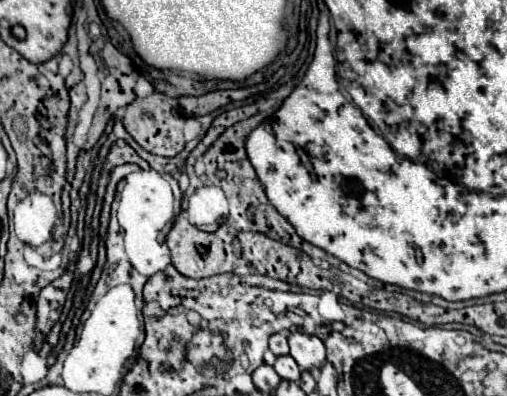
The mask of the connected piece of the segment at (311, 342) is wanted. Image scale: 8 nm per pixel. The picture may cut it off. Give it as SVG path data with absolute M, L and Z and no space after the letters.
M301 330L291 332L289 348L289 354L295 358L301 370L311 370L313 366L321 366L325 362L325 344L313 334L305 334Z

